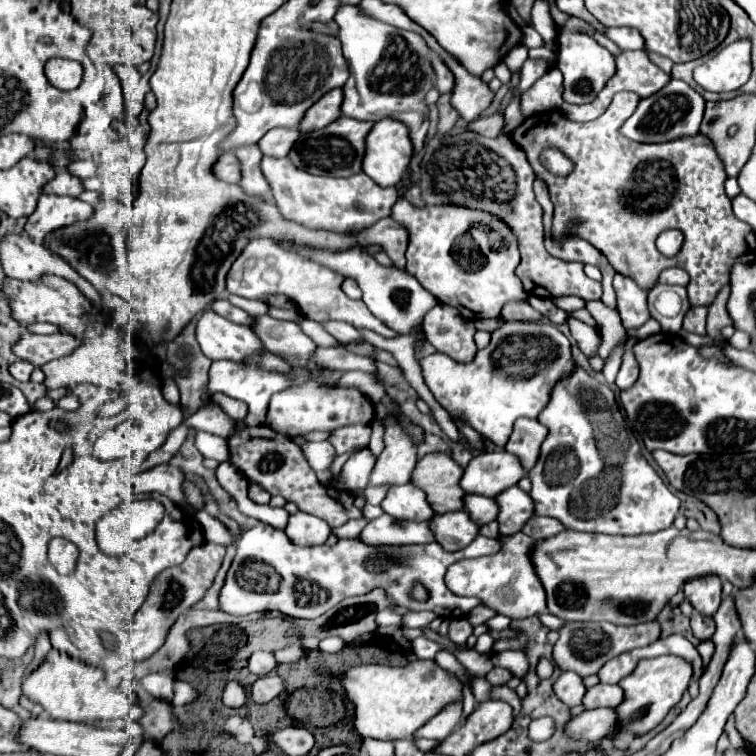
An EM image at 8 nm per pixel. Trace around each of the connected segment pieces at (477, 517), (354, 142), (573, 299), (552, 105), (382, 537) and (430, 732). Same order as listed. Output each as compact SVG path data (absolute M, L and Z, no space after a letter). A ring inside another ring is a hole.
M468 494L464 498L464 504L466 504L466 510L470 512L472 520L478 522L480 526L498 518L498 504L494 502L494 498L478 496L478 494Z
M342 116L322 130L302 134L300 140L294 144L294 148L290 150L288 158L298 168L302 168L310 174L338 176L338 178L354 176L354 174L362 172L362 158L366 152L366 134L372 130L372 126L374 126L374 122L360 122L360 120Z
M560 296L560 298L552 298L552 302L562 308L564 312L574 312L574 310L580 310L586 306L586 302L580 298L580 296Z
M550 68L530 90L522 93L520 109L525 118L550 110L558 110L562 104L562 72Z
M382 514L380 518L372 520L362 530L360 540L364 540L370 546L380 546L380 544L392 544L392 546L426 544L426 542L434 542L434 532L430 530L430 520L402 522L402 520L390 518L390 514Z
M454 702L454 706L446 708L442 714L436 714L434 720L426 722L426 726L422 726L422 730L415 733L415 737L445 739L460 720L462 720L462 702Z

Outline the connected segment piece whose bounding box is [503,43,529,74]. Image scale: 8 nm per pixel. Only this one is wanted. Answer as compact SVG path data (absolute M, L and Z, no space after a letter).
M520 43L504 57L503 61L513 74L522 67L528 57L528 48Z

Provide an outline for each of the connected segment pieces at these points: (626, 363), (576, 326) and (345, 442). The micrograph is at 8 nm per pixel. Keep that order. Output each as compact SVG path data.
M630 342L626 346L626 354L624 354L624 360L622 360L622 368L620 368L618 378L616 378L616 386L620 390L628 390L636 382L636 378L638 378L638 364L634 360L632 346L634 346L634 342Z
M569 317L567 319L571 335L574 336L574 340L578 342L580 350L586 354L586 356L592 356L598 352L598 344L600 344L600 336L596 332L596 328L592 328L584 322Z
M352 424L352 426L344 426L344 428L334 430L328 442L336 448L336 454L344 454L344 452L354 450L358 444L368 444L370 434L372 434L370 426Z

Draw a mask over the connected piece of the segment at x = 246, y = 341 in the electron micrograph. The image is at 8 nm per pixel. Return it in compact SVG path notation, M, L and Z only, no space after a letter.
M204 310L196 324L196 340L210 360L240 362L250 354L262 352L262 342L248 326L234 324L214 310Z

